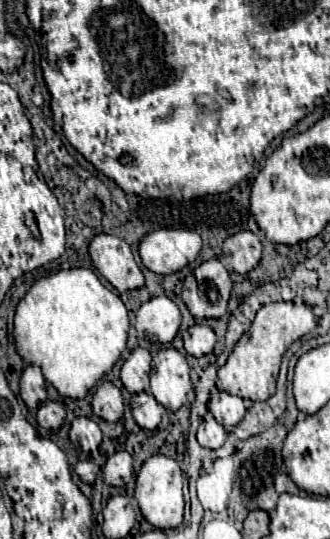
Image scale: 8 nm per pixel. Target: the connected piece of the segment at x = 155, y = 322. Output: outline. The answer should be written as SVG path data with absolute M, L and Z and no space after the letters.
M160 295L140 305L134 327L140 335L166 345L176 337L180 321L182 321L182 315L178 305L166 295Z

